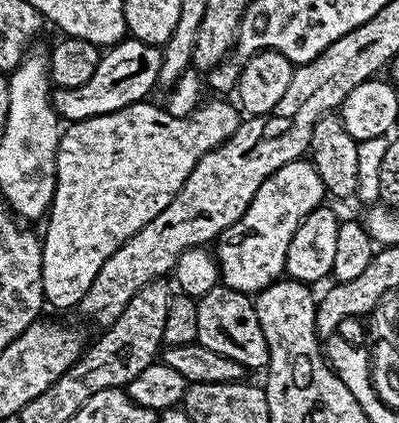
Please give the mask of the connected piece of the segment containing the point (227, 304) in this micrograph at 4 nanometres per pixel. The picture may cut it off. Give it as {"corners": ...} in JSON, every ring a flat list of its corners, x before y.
{"corners":[[218,284,206,290,203,297,196,299,196,304,198,308,196,341,201,342,203,348,211,348,211,352,219,352,219,356,228,356,230,360,239,360,239,364,243,364,249,372,268,367,267,336,263,336,257,307,250,295]]}

